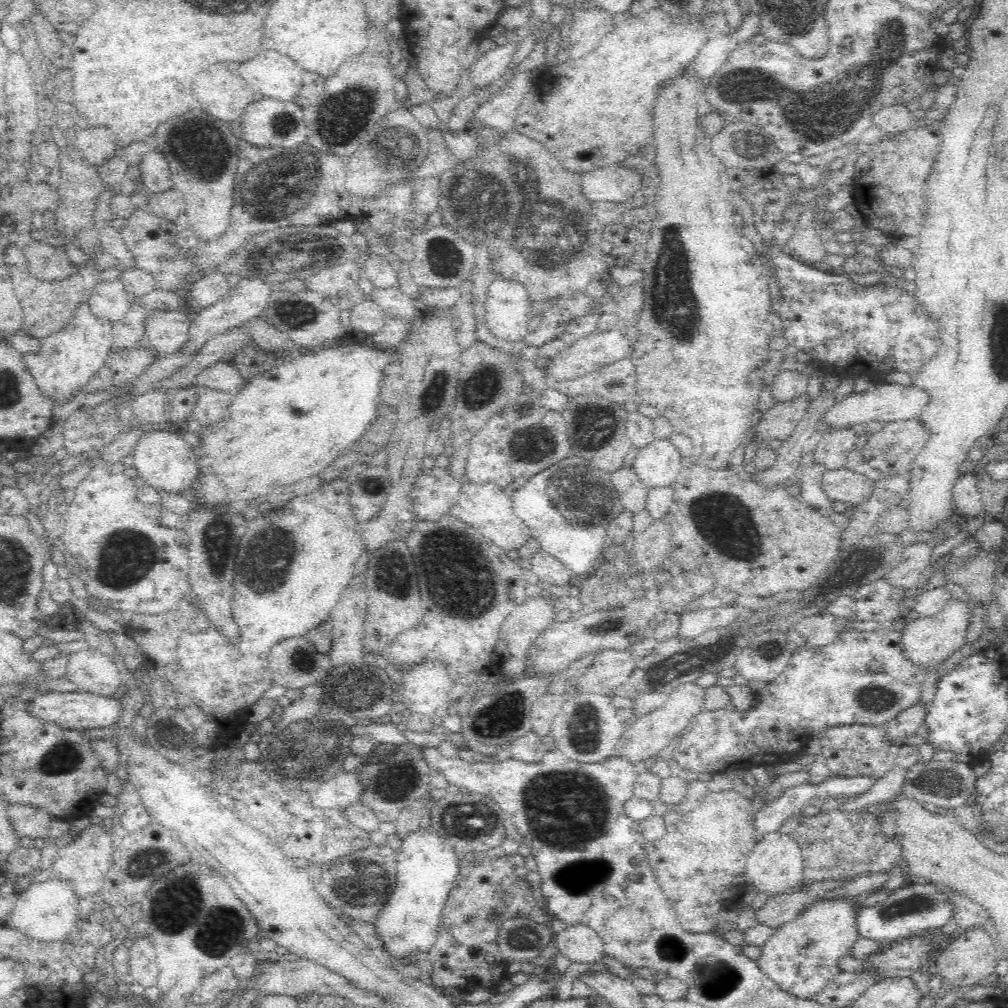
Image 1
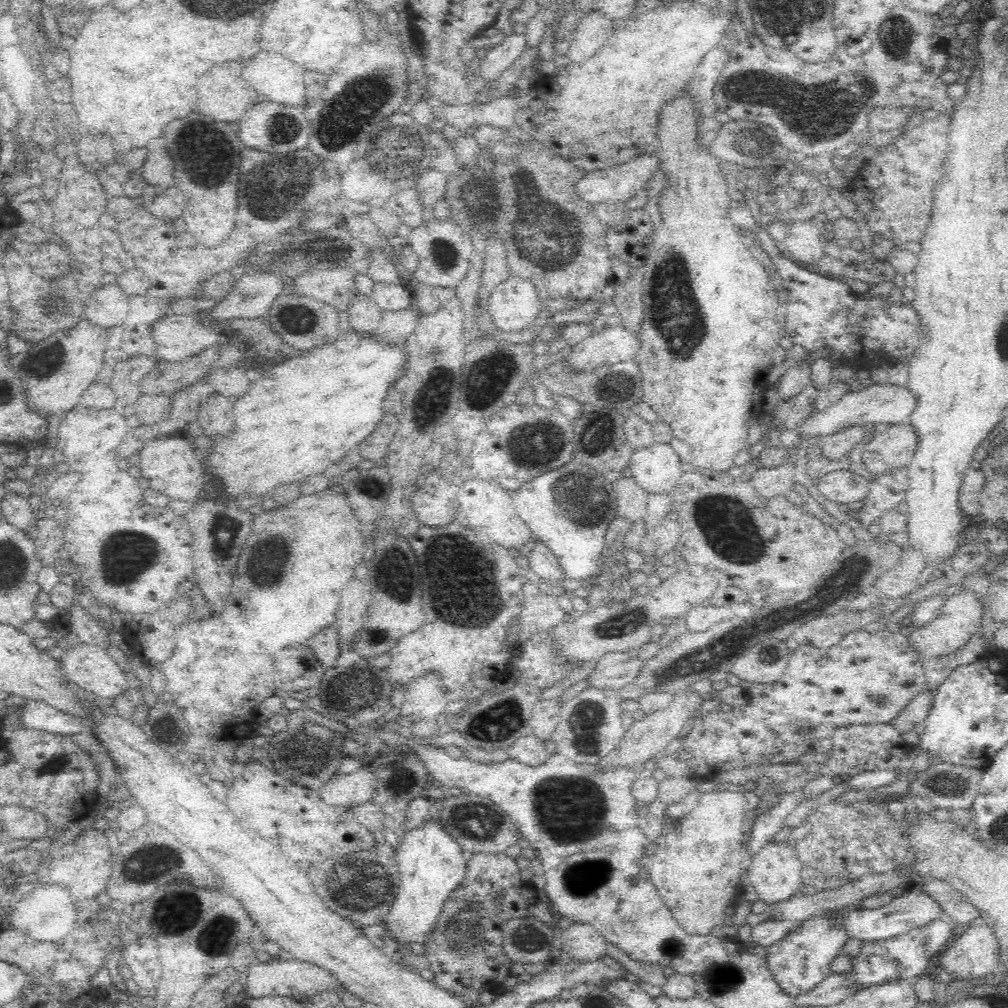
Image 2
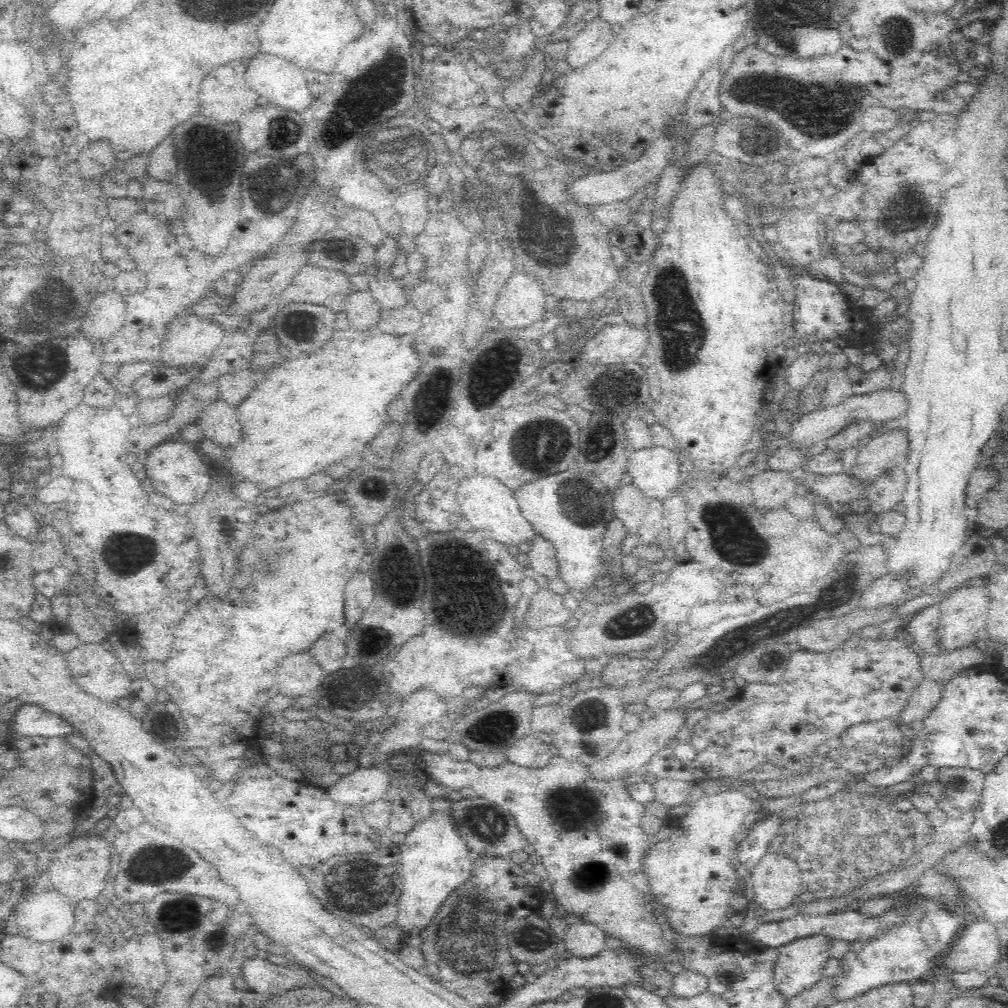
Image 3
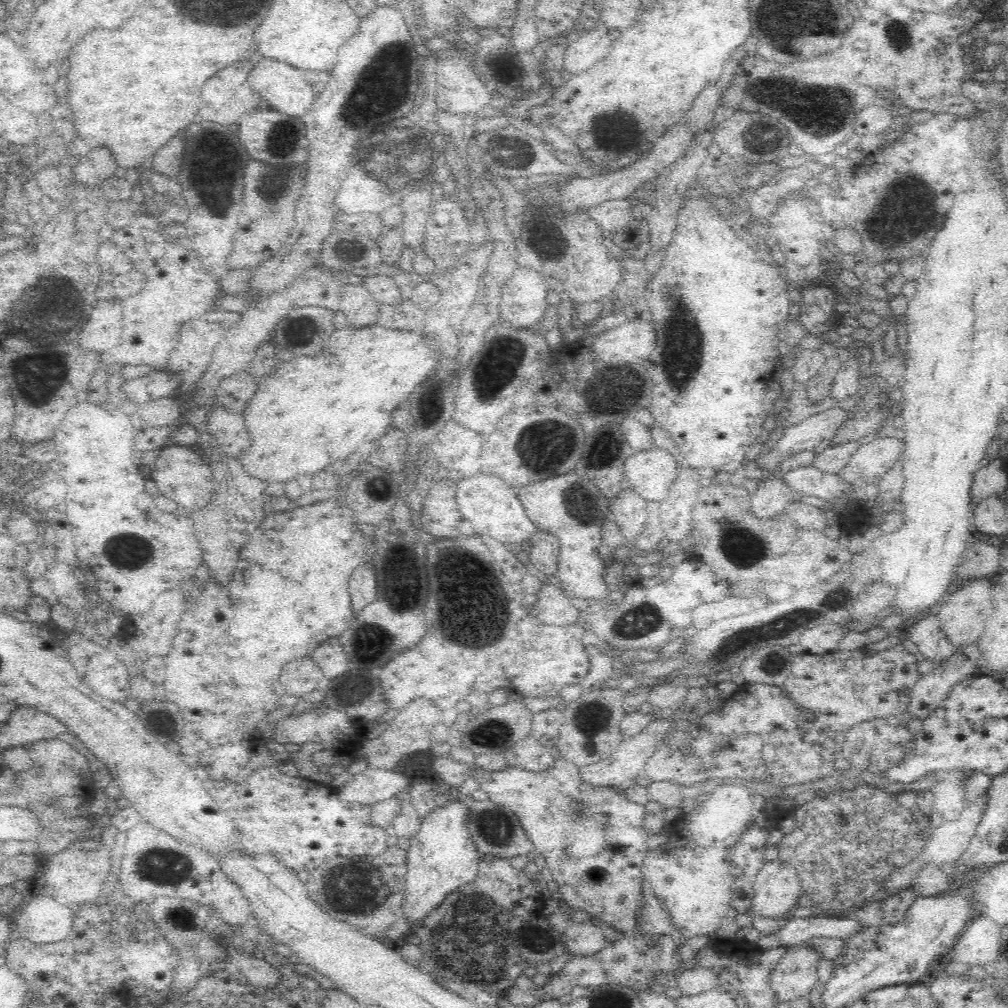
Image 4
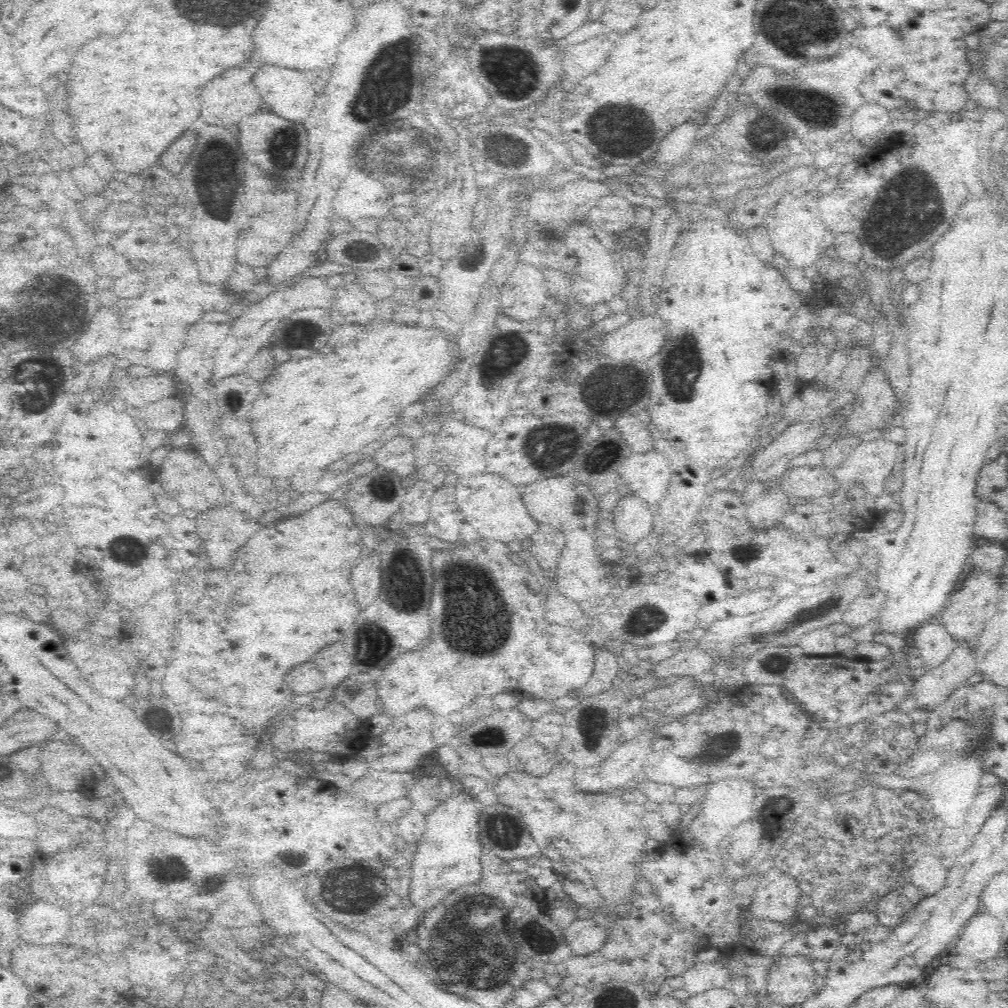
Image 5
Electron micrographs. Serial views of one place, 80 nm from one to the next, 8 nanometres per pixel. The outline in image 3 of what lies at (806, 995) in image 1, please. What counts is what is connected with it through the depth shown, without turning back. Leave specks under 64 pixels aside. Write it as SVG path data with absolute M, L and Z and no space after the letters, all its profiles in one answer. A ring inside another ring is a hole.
M827 937L804 938L778 948L778 963L774 968L774 984L778 993L786 1000L810 990L824 975L832 955L842 946Z

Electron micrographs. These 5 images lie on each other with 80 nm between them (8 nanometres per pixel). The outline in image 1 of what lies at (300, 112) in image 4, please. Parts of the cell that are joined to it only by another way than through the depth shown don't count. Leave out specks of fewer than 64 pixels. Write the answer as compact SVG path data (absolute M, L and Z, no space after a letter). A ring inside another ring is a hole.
M266 50L254 60L240 66L240 76L250 80L250 84L264 96L292 102L302 86L302 68L296 66L288 56ZM256 80L272 80L274 84L256 84Z

